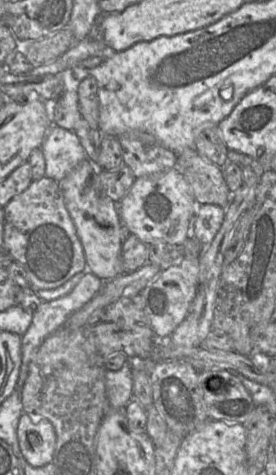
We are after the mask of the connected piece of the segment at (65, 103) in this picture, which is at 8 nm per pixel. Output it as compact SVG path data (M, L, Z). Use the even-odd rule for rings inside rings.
M64 88L59 98L56 100L46 100L44 103L49 121L64 129L73 131L82 117L76 90L66 90Z

